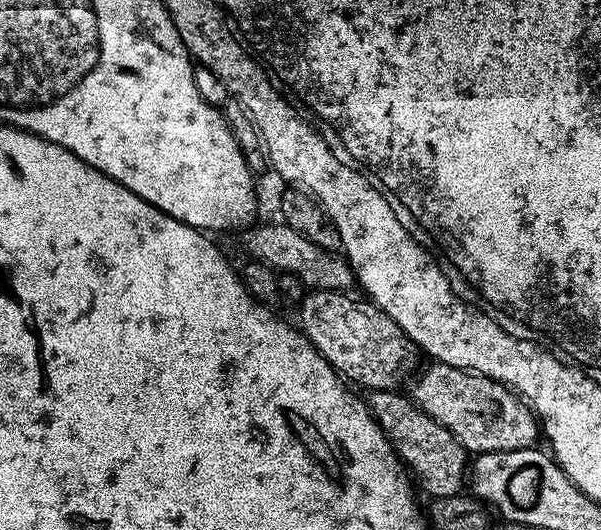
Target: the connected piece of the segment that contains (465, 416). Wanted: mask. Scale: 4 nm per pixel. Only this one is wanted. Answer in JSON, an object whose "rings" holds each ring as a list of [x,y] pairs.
{"rings":[[[429,364],[429,369],[412,385],[410,396],[430,419],[437,421],[469,454],[501,453],[531,449],[542,425],[535,413],[501,381],[453,365]]]}

